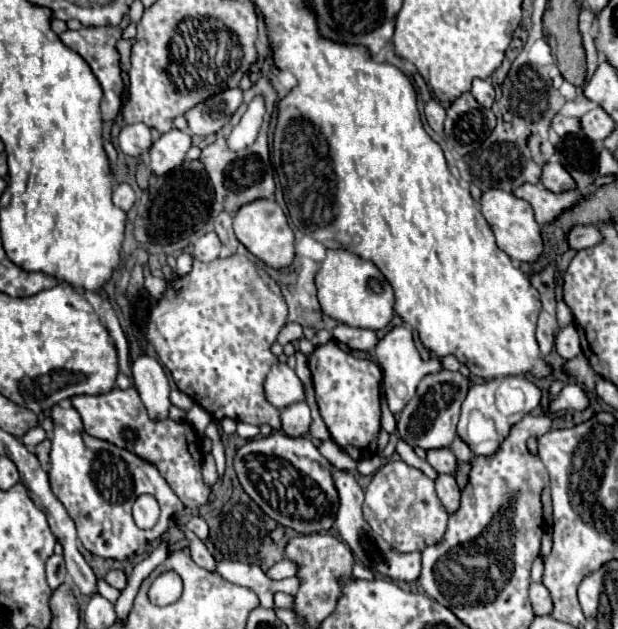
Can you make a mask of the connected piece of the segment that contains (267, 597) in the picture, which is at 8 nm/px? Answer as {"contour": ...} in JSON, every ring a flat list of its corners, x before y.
{"contour":[[221,561,221,563,217,563,217,573,235,585,245,585,245,587,257,591,257,595,261,599,261,607,265,607,265,609,273,607,275,591,283,591,289,595,293,595,293,591,297,591,297,579,289,577,283,581,271,581,259,567,245,565,245,563]]}

